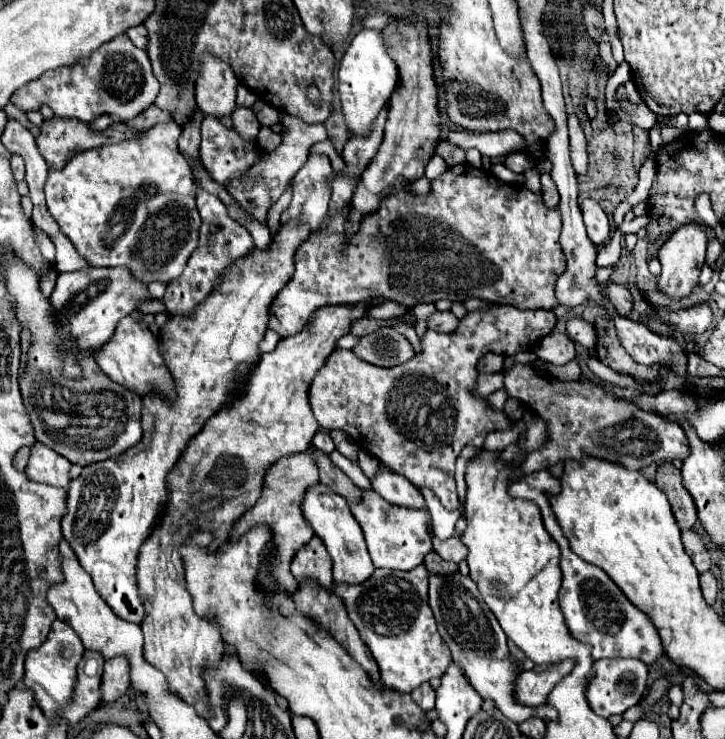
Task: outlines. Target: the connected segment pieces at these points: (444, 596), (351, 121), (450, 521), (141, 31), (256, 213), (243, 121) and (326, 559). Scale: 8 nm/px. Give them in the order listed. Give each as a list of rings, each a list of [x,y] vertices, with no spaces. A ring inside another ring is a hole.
[[[459,571],[451,575],[429,575],[429,607],[437,619],[439,635],[451,649],[453,663],[459,665],[467,683],[473,685],[481,699],[495,701],[497,709],[515,723],[533,715],[545,721],[557,717],[555,709],[549,709],[547,705],[541,705],[541,709],[521,709],[521,705],[513,701],[513,679],[519,675],[519,663],[509,657],[507,637],[469,575],[461,575]]]
[[[361,29],[339,63],[339,99],[351,133],[365,133],[365,129],[369,129],[369,121],[377,117],[381,105],[389,101],[391,91],[399,81],[397,63],[389,57],[387,49],[389,45],[381,29]]]
[[[421,489],[421,493],[423,493],[425,501],[427,501],[429,513],[433,513],[431,519],[433,519],[433,533],[435,533],[435,537],[439,541],[449,539],[449,535],[455,533],[455,523],[461,517],[461,507],[455,509],[455,511],[447,511],[447,509],[443,509],[443,505],[437,501],[437,497],[431,491]]]
[[[139,25],[139,27],[131,27],[125,35],[127,35],[137,47],[145,49],[145,37],[147,37],[147,33],[145,33],[145,27],[143,27],[143,25]]]
[[[281,113],[281,125],[285,129],[283,131],[283,143],[275,151],[261,155],[261,161],[257,161],[257,165],[253,165],[253,169],[249,169],[249,175],[245,175],[245,181],[241,181],[241,185],[237,185],[237,189],[233,189],[233,197],[245,209],[249,209],[249,213],[261,225],[265,225],[265,221],[267,221],[267,209],[281,197],[287,183],[301,169],[301,165],[307,161],[309,147],[317,141],[327,139],[325,125],[307,125],[299,117],[287,117],[285,113]]]
[[[239,107],[233,113],[233,125],[235,125],[235,131],[241,133],[243,137],[257,137],[257,133],[261,129],[253,109],[249,109],[249,107]]]
[[[317,535],[295,553],[291,563],[291,573],[299,583],[305,583],[307,579],[311,579],[321,587],[325,587],[327,591],[331,591],[329,589],[333,585],[331,557]]]

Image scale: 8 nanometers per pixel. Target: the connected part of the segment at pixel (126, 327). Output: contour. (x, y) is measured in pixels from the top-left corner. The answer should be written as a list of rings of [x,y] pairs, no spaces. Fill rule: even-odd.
[[[125,317],[117,325],[117,333],[113,335],[113,341],[101,349],[95,357],[97,365],[103,369],[103,373],[123,385],[125,389],[145,397],[147,393],[159,393],[167,401],[175,399],[175,387],[173,387],[173,375],[169,373],[163,355],[159,353],[157,337],[149,331],[145,321],[135,321],[133,317]]]

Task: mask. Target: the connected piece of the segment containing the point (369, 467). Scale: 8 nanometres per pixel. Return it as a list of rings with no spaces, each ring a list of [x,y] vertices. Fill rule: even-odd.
[[[359,451],[359,467],[363,469],[363,473],[367,475],[367,477],[373,477],[373,473],[375,473],[375,469],[377,469],[377,461],[373,461],[373,459],[369,459],[369,453],[367,451]]]

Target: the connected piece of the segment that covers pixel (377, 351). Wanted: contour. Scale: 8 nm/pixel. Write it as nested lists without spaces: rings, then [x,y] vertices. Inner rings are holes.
[[[391,327],[377,329],[375,333],[361,337],[359,343],[353,347],[353,353],[359,359],[379,367],[395,367],[415,355],[411,343]]]

